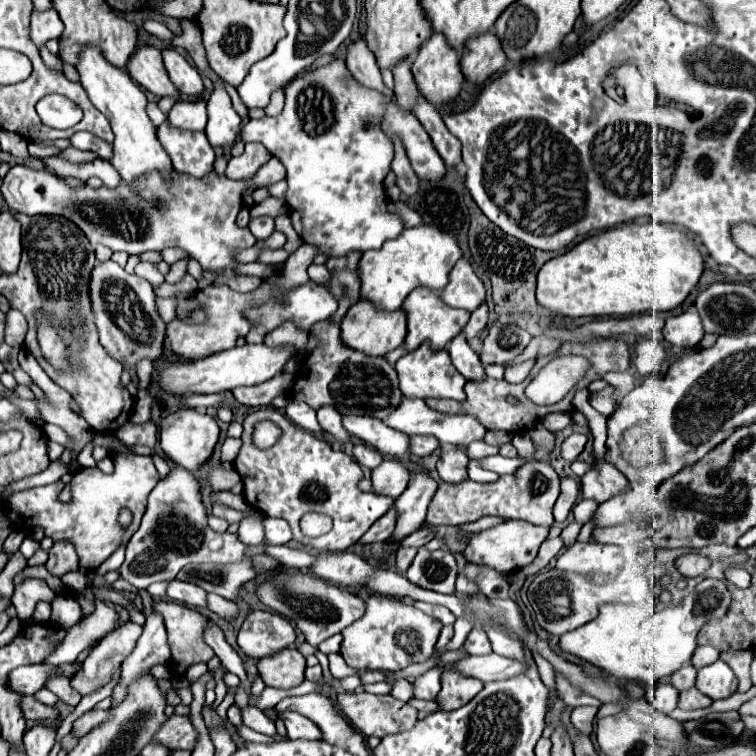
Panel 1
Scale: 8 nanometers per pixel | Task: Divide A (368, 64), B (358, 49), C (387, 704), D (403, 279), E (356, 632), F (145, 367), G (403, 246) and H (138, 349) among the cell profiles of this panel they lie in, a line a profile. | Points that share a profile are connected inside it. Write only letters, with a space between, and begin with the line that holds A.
A B
C
D G
E
F
H

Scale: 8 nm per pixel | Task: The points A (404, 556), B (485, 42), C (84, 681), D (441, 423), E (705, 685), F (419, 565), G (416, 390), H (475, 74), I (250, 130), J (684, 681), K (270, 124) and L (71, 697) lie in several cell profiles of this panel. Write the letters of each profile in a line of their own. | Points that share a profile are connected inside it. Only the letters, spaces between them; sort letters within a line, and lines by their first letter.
A
B H
C
D
E
F
G
I K
J
L

